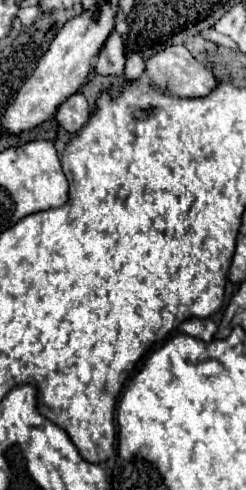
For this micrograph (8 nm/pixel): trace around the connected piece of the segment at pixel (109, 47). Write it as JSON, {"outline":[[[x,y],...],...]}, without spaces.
{"outline":[[[112,30],[112,36],[104,42],[104,48],[100,50],[100,56],[96,58],[96,72],[98,74],[114,74],[120,76],[124,72],[124,50],[122,50],[122,38],[116,30]]]}

